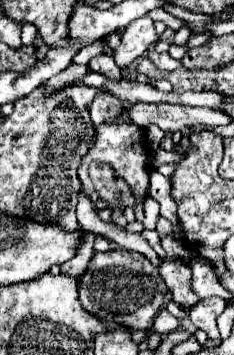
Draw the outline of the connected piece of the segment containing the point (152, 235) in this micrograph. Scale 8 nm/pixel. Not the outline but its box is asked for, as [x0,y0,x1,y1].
[141,230,182,261]

